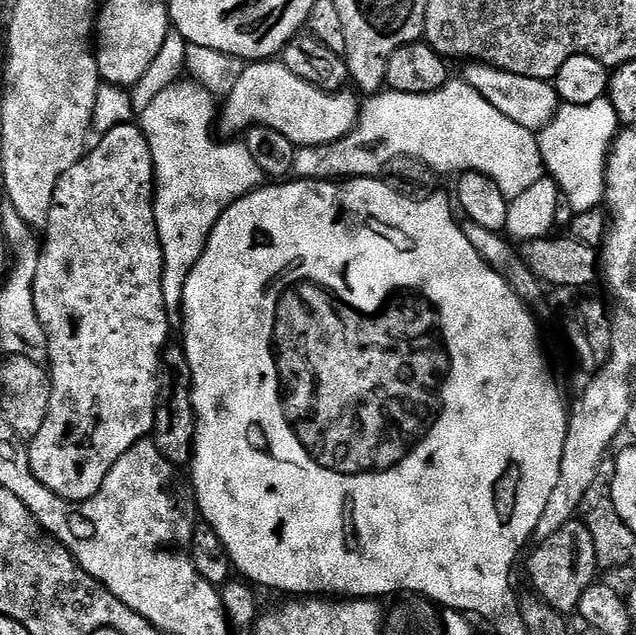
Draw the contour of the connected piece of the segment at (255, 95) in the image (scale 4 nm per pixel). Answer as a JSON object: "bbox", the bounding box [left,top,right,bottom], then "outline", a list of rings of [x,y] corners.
{"bbox":[222,60,361,148],"outline":[[[280,60],[249,63],[234,90],[223,99],[222,126],[224,122],[232,136],[254,126],[274,128],[274,132],[282,132],[298,148],[330,144],[348,135],[360,115],[361,99],[348,93],[328,94],[314,88],[314,84],[306,84]]]}

